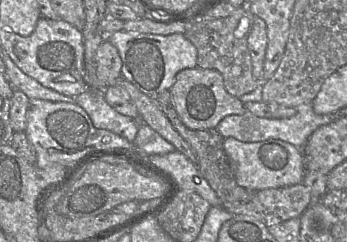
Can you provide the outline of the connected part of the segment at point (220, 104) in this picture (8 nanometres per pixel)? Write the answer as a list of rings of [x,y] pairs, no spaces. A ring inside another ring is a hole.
[[[198,66],[183,69],[176,74],[169,91],[178,117],[191,130],[214,129],[224,117],[242,115],[246,111],[244,103],[225,90],[222,75],[213,69]]]

